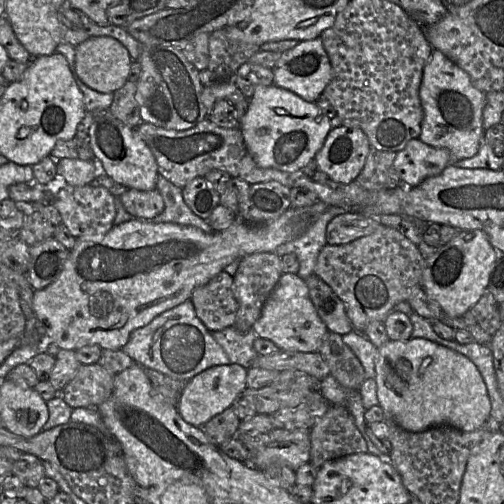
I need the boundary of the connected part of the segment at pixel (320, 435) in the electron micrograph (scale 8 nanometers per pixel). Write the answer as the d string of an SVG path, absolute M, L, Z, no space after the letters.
M331 405L310 431L310 459L314 467L355 453L367 453L367 444L350 412Z

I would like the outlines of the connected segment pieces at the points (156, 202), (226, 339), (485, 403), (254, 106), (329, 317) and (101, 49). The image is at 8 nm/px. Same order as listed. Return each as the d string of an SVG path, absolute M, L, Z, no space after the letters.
M128 188L119 196L125 210L137 219L152 219L164 210L164 200L158 189L142 191Z
M231 326L212 332L212 336L224 349L233 364L239 364L248 369L258 356L254 348L254 340L258 336L252 330L241 332Z
M424 338L389 340L378 349L375 361L377 397L385 420L411 432L449 426L475 431L490 418L491 403L484 380L466 356Z
M271 84L255 88L238 128L248 152L259 166L295 172L315 158L332 126L330 118L314 102L307 102L294 92Z
M311 274L305 282L316 312L328 331L345 335L354 330L343 301L328 284L316 274Z
M92 37L75 47L79 79L101 93L113 93L126 83L131 61L127 49L111 37Z

